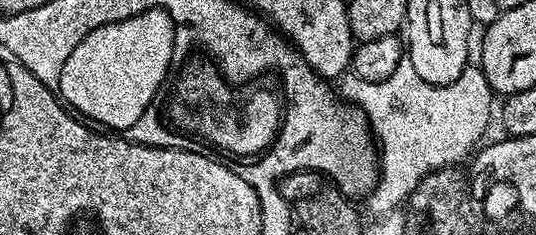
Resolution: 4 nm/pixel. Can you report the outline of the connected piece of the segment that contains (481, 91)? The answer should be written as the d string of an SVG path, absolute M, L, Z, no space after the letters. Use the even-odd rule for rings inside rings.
M404 56L391 77L382 82L370 83L348 72L338 83L339 95L358 104L366 116L380 153L380 178L366 198L374 216L397 211L423 178L468 158L492 114L494 91L478 66L468 66L455 82L438 85L420 78L410 58Z

